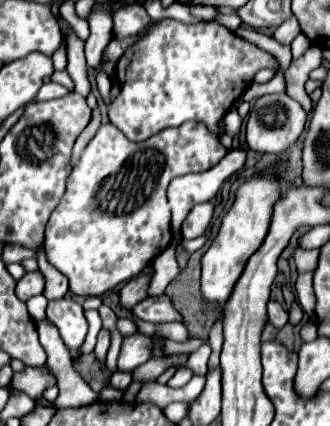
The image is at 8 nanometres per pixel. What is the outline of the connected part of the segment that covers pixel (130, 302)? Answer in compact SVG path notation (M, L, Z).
M142 274L138 278L132 278L130 282L126 282L120 292L118 292L118 298L120 298L120 306L130 310L134 308L138 302L142 302L146 298L146 290L148 290L148 282L150 282L150 274Z

